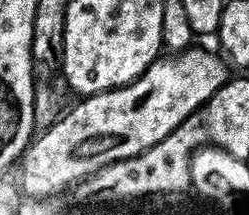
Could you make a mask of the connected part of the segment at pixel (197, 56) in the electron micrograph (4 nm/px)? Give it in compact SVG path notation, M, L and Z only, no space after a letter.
M190 45L185 51L169 53L157 58L135 81L110 91L86 95L77 101L65 116L61 115L53 119L52 123L30 142L19 160L20 190L28 198L30 195L33 199L45 199L48 195L57 195L60 191L67 190L72 183L80 184L99 169L115 161L141 155L147 149L151 149L151 145L159 145L159 141L163 141L167 133L179 129L179 125L183 125L187 117L200 111L202 105L231 77L228 62L216 50L208 51L205 47L197 46Z

